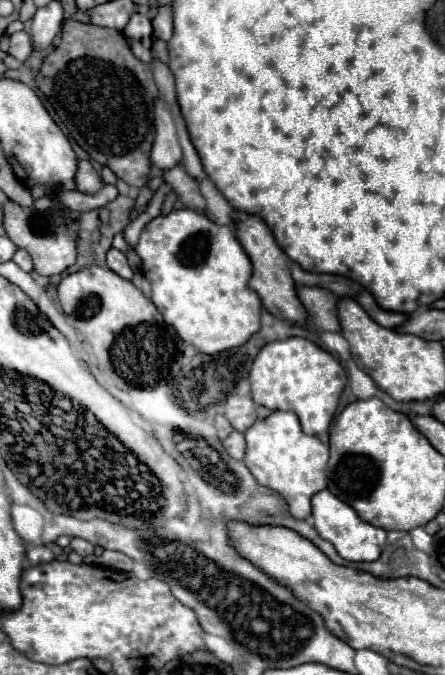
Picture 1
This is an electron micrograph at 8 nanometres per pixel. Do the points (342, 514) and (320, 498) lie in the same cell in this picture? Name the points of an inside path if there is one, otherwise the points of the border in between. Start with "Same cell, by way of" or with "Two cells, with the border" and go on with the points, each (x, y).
Same cell, by way of (331, 514)

